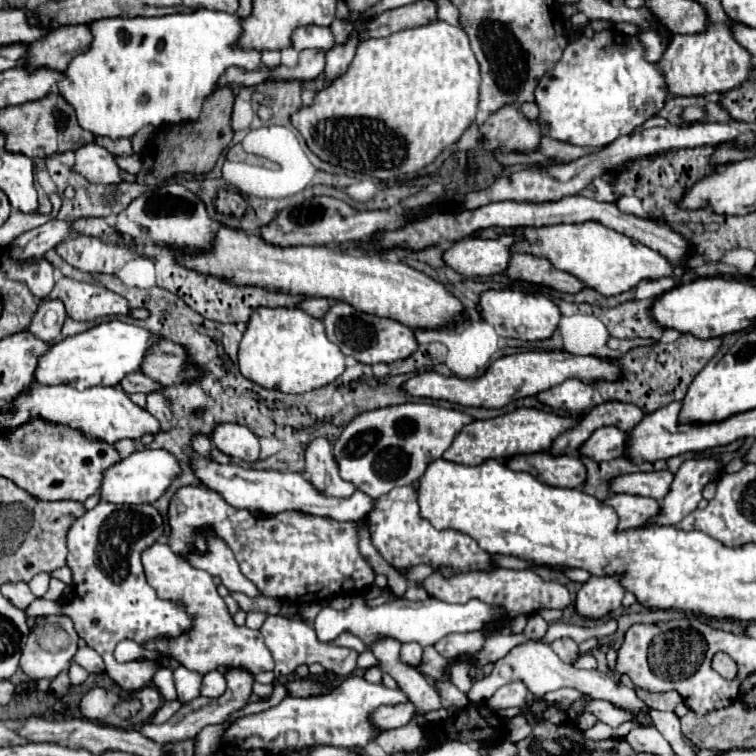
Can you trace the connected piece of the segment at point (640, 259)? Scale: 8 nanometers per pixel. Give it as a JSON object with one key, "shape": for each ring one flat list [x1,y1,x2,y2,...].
{"shape":[[592,220,586,224,554,224,542,228,516,228,516,230,490,228,490,232,478,232,478,236,494,238,502,232,526,236,524,242,518,242,514,246,514,252,546,256,558,270,578,276,588,288,594,288,604,296,614,296,632,290,642,280,660,280,670,278,674,274,674,266,660,252]]}

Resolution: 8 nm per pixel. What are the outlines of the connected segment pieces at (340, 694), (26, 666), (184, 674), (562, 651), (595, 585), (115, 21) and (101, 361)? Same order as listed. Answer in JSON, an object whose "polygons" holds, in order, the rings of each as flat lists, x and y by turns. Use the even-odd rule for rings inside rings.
{"polygons":[[[348,676,344,678,344,682,340,686,336,686,330,694,326,696,316,696,316,698,284,698,278,706,264,710,260,714,250,714,244,716,240,720,236,720,228,732,222,736,222,744,238,744,240,748,270,748,270,754,280,754,286,750,302,750,302,748,310,748,310,746,318,746,318,744,332,744,332,746,342,746,342,748,354,748,354,746,364,746,370,740,374,740,378,736,378,732,374,732,374,728,370,728,368,724,368,714,380,706,380,704,404,704,406,694,398,688,386,688,382,684,370,684,360,676]],[[52,616,52,618,62,618,62,630,68,632,70,636,70,642,64,650,46,650,38,644,38,636,36,632,30,634,28,642,26,642,26,648,22,652,22,658,20,658,20,668,22,672,30,678,30,680,40,680,40,678,54,678,58,672,62,670,68,670,70,666,70,660,76,652,76,632,74,628,70,626,70,618,66,616]],[[178,666,174,670,174,686,178,692,178,700,182,704,188,700,194,700,200,694,200,684,202,684,202,674,192,672,184,666]],[[564,637,551,644,554,652,565,662,574,662,578,658,578,644,571,638],[567,643,567,645,565,644],[572,646,572,652,571,652]],[[616,574,590,576,576,594,574,606,584,618,600,618,610,610,620,608,624,594,626,588]],[[196,10,190,14,168,14,168,16,158,16,158,18,106,18,106,20,94,20,90,24,86,24,90,34,92,34,92,44,84,54,78,54,70,60,68,68,64,70,64,78,56,84,58,92,62,94,62,98,74,108,78,124,96,134,96,136,108,136,112,140,116,138,132,138,138,130,142,130,144,126,152,124,152,126,162,126,162,124,180,124,180,122,196,122,202,114,202,106,208,100,208,96,216,90,220,76,228,70,228,68,242,68,242,70,256,70,260,66,260,52,258,50,250,50,244,48,240,44,242,38,242,20,236,14,228,14,228,12,214,12,214,10]],[[120,320,96,324,86,332,52,344,50,350,38,358,34,380,38,384,68,384,76,390,86,390,90,386,116,386,122,376,140,370,146,348,150,346,148,338,150,332]]]}

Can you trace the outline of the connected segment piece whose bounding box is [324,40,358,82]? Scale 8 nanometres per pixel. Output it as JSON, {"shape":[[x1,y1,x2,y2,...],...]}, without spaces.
{"shape":[[348,40,346,44,334,46,326,52,326,68,324,68,326,82,330,82,330,80,334,80,346,72,350,60,354,58,356,46,358,46,358,40]]}

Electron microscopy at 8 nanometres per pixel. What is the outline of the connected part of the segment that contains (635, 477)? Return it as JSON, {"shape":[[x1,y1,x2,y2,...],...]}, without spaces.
{"shape":[[632,472,632,474,620,474,610,480,610,492,614,494,636,494,636,496,648,496,654,500,662,500,670,488,672,474,670,472]]}

